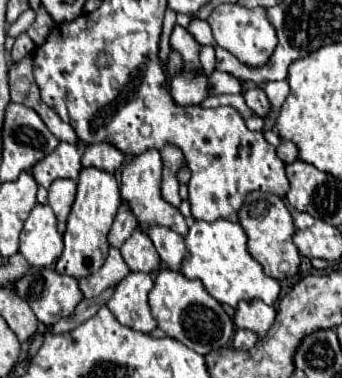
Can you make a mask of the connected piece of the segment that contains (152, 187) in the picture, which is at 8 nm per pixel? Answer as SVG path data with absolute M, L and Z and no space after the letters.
M156 149L134 155L122 169L122 183L120 183L122 203L132 207L132 211L138 219L138 227L142 231L146 231L152 225L160 225L160 227L168 227L168 229L172 229L172 231L176 231L178 235L184 237L188 233L190 225L194 223L194 219L184 217L174 205L164 201L164 197L160 193L160 173L162 173L162 159L160 159Z

